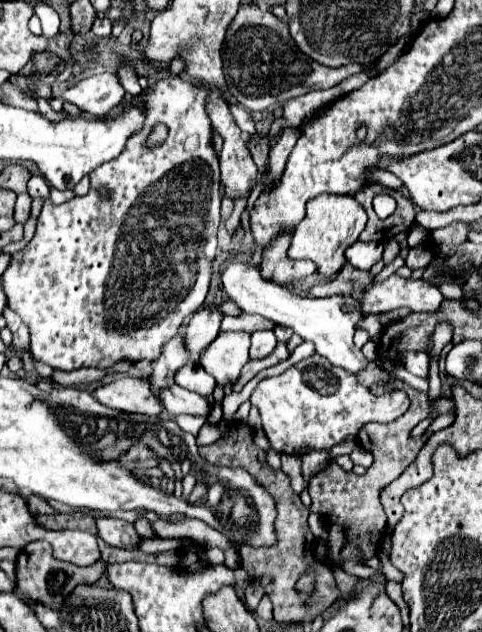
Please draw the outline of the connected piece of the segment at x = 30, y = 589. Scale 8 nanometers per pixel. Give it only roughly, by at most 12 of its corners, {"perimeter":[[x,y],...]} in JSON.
{"perimeter":[[47,541],[17,557],[17,591],[59,609],[79,583],[97,583],[107,563],[59,561]]}

